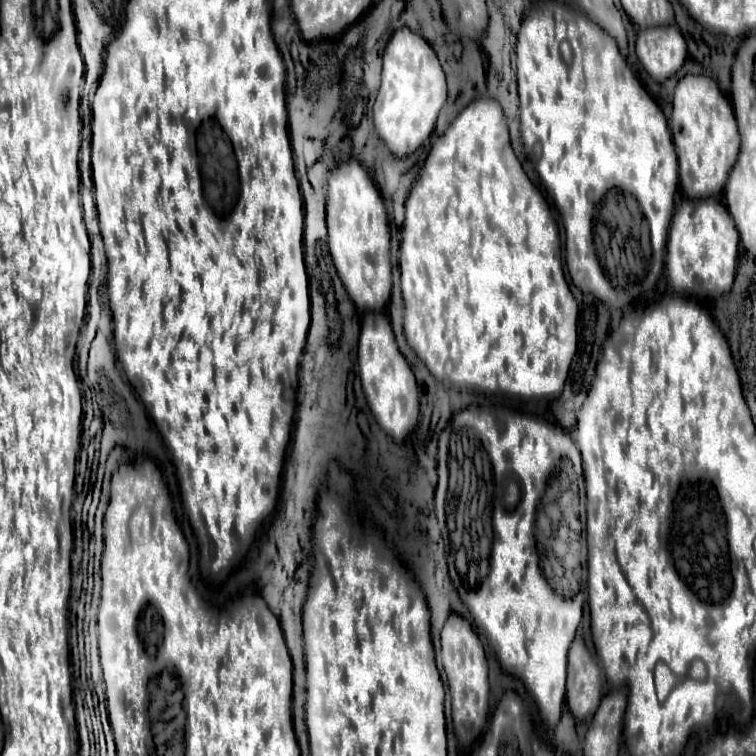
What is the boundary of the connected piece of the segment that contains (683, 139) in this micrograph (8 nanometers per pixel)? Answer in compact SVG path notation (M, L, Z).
M689 74L679 80L673 100L671 132L679 156L679 176L683 192L689 198L707 198L721 194L729 170L737 160L739 132L733 108L713 78Z

